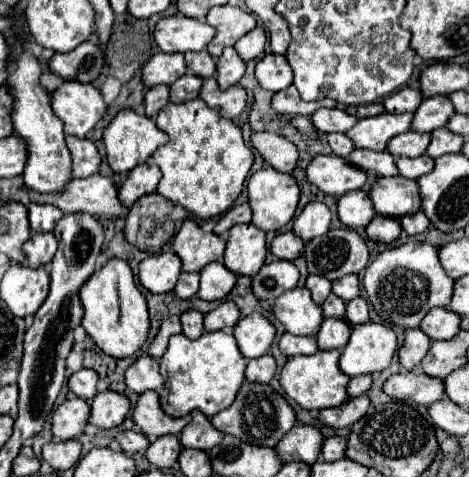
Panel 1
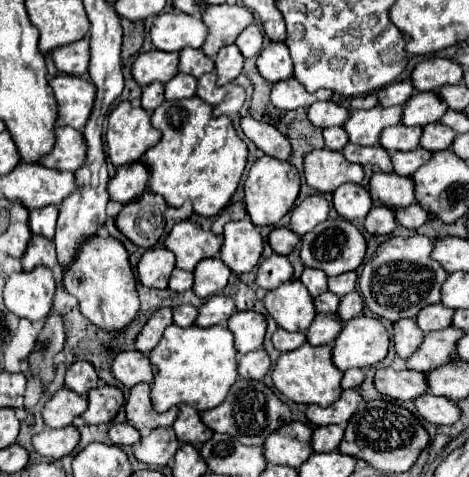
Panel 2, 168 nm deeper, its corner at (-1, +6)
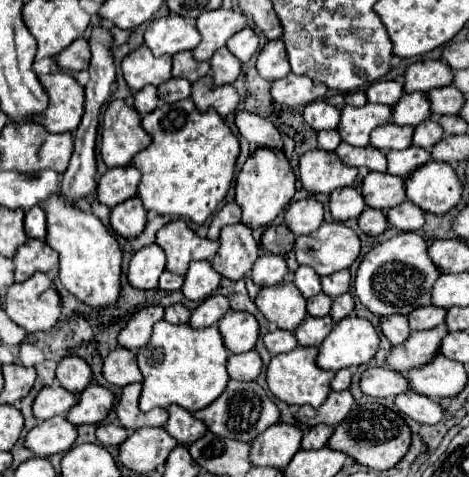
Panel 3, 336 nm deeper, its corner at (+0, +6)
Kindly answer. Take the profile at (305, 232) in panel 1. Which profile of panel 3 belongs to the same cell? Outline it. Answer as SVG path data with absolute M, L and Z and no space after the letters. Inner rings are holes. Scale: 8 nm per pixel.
M313 196L299 202L291 202L285 212L285 226L295 236L315 232L321 226L321 222L323 222L323 204Z

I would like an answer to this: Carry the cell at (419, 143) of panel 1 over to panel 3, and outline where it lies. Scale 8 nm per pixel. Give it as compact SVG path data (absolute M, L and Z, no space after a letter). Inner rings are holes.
M385 124L379 126L371 132L371 146L379 148L381 152L389 152L389 150L405 150L411 146L411 138L413 138L413 128L411 126L399 126L399 124Z

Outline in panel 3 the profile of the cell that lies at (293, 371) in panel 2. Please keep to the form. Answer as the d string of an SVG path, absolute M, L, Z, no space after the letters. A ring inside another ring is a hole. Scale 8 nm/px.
M297 346L295 350L287 352L287 354L277 354L273 356L273 360L267 366L267 386L269 390L283 402L287 402L289 406L303 406L303 404L311 404L315 408L319 408L327 396L329 396L329 384L335 376L335 372L323 370L317 366L317 354L319 348L311 346Z

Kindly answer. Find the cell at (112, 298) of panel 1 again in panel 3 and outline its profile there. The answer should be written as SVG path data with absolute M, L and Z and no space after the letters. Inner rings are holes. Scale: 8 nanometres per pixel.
M59 194L49 198L45 204L41 204L47 212L47 244L59 254L59 280L61 284L83 304L91 308L107 308L117 304L117 296L121 294L121 260L123 252L115 240L115 236L101 224L101 220L95 214L83 212L79 208L71 208L65 200L61 200Z

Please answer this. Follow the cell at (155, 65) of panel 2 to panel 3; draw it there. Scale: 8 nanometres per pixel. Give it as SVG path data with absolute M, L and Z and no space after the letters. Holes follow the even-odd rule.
M141 46L127 54L121 62L123 78L131 86L131 90L141 90L143 86L159 86L171 78L171 56L153 56L147 46Z

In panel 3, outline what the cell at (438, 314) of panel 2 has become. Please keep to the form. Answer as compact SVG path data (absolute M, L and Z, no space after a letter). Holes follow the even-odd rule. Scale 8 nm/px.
M423 306L409 314L409 326L439 326L445 322L445 308L437 306Z

